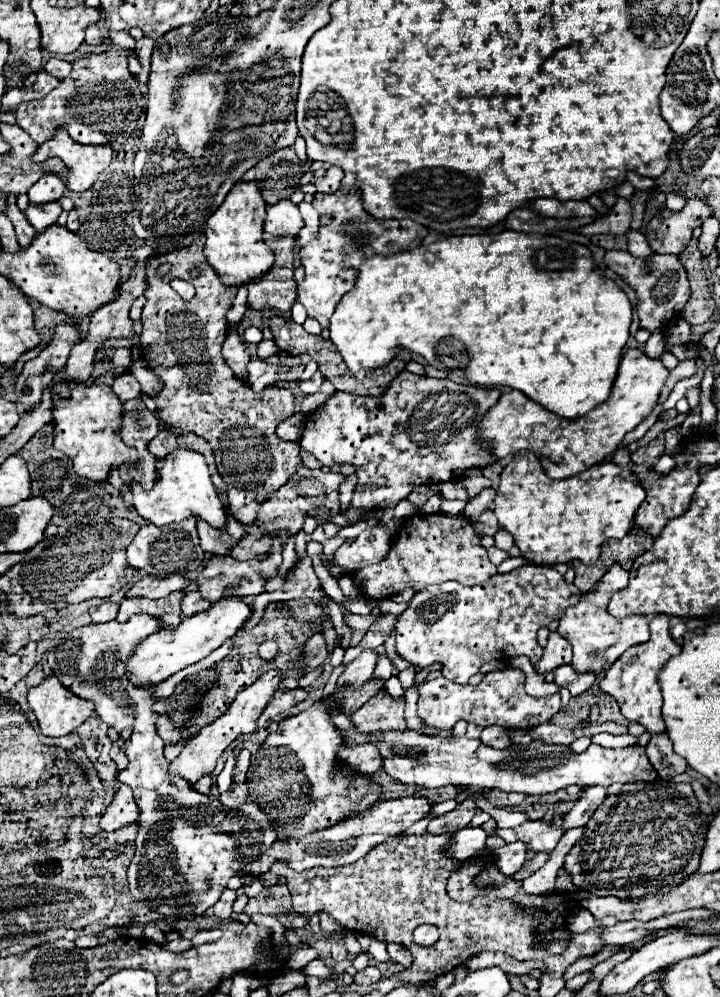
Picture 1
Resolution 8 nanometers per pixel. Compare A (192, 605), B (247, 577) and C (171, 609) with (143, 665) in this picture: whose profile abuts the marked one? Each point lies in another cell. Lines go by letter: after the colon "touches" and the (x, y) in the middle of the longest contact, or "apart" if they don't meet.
A: touches (198, 612)
B: touches (230, 597)
C: touches (172, 627)

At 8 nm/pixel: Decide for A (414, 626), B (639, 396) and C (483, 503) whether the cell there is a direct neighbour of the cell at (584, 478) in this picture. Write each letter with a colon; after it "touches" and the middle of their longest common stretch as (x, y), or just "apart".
A: touches (537, 564)
B: touches (546, 473)
C: touches (494, 498)

